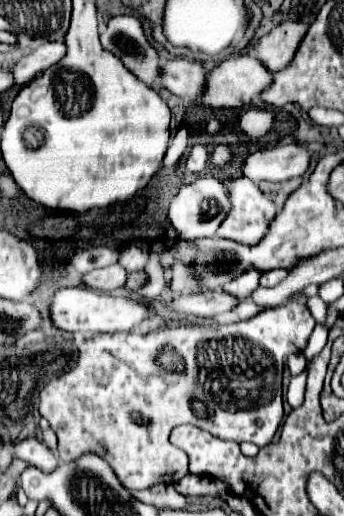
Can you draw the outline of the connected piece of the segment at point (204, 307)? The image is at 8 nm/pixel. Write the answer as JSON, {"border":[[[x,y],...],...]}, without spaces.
{"border":[[[222,287],[214,289],[212,293],[184,293],[182,297],[174,299],[168,309],[184,313],[184,315],[194,315],[194,317],[216,317],[220,313],[232,311],[240,301],[226,293]]]}

